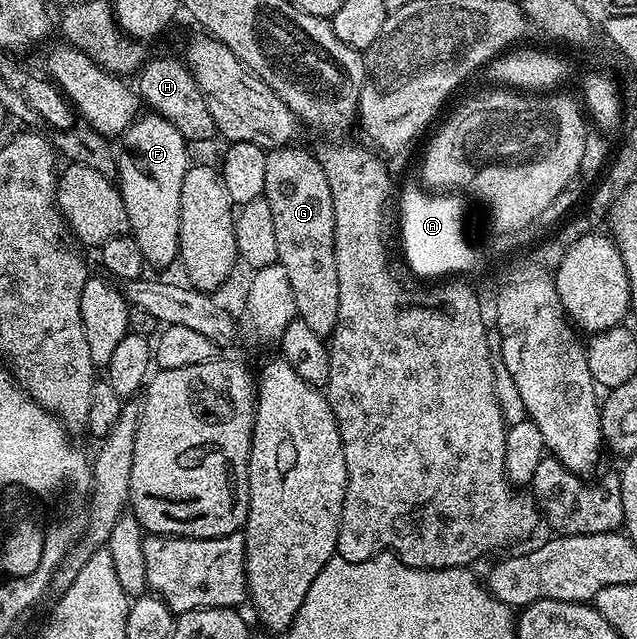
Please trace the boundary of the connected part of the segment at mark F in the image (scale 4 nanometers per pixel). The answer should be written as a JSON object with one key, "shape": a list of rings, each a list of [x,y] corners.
{"shape":[[[144,112],[127,129],[127,150],[118,154],[119,194],[129,215],[129,233],[135,238],[148,266],[163,269],[176,264],[179,255],[179,224],[181,223],[181,182],[189,164],[189,143],[160,113]]]}

